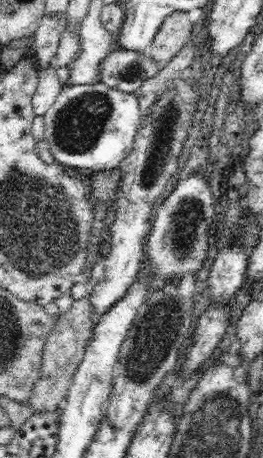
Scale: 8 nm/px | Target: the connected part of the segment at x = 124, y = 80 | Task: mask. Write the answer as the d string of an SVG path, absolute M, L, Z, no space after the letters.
M114 47L101 63L100 82L114 90L134 93L146 80L161 73L158 65L148 53Z

